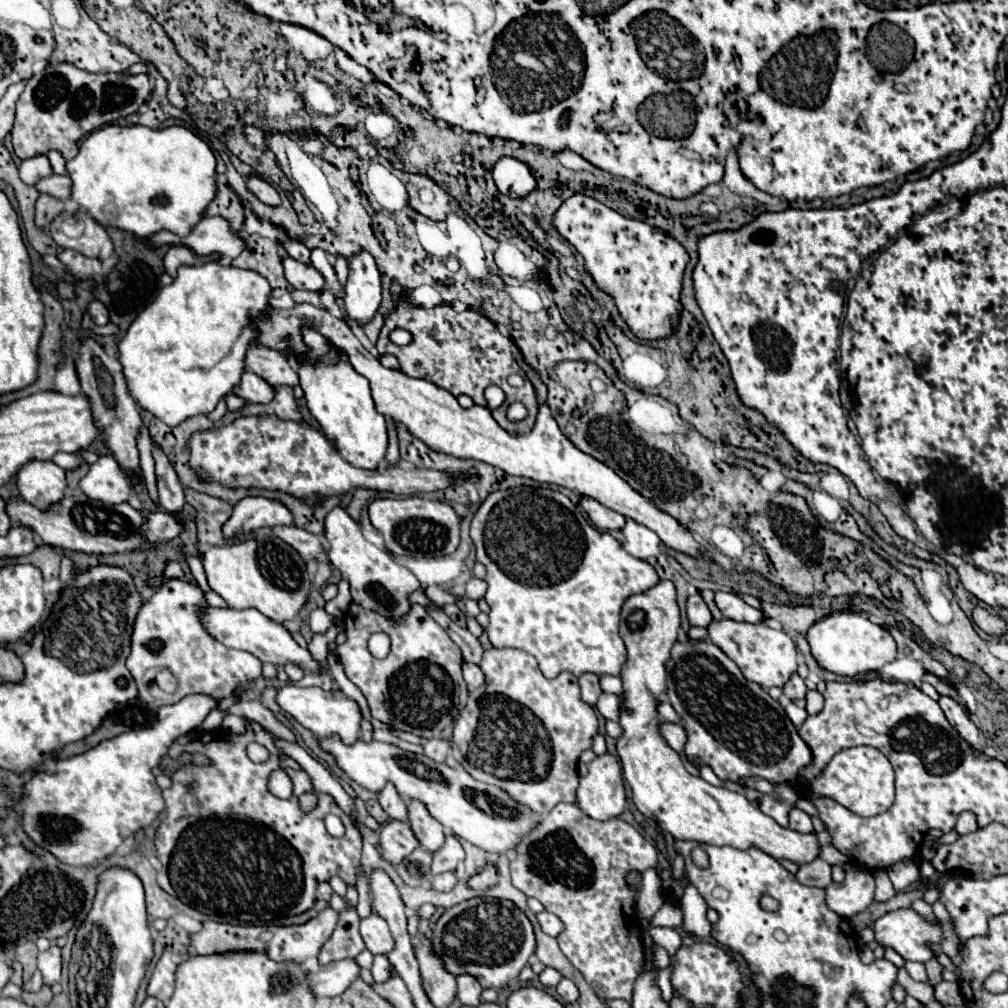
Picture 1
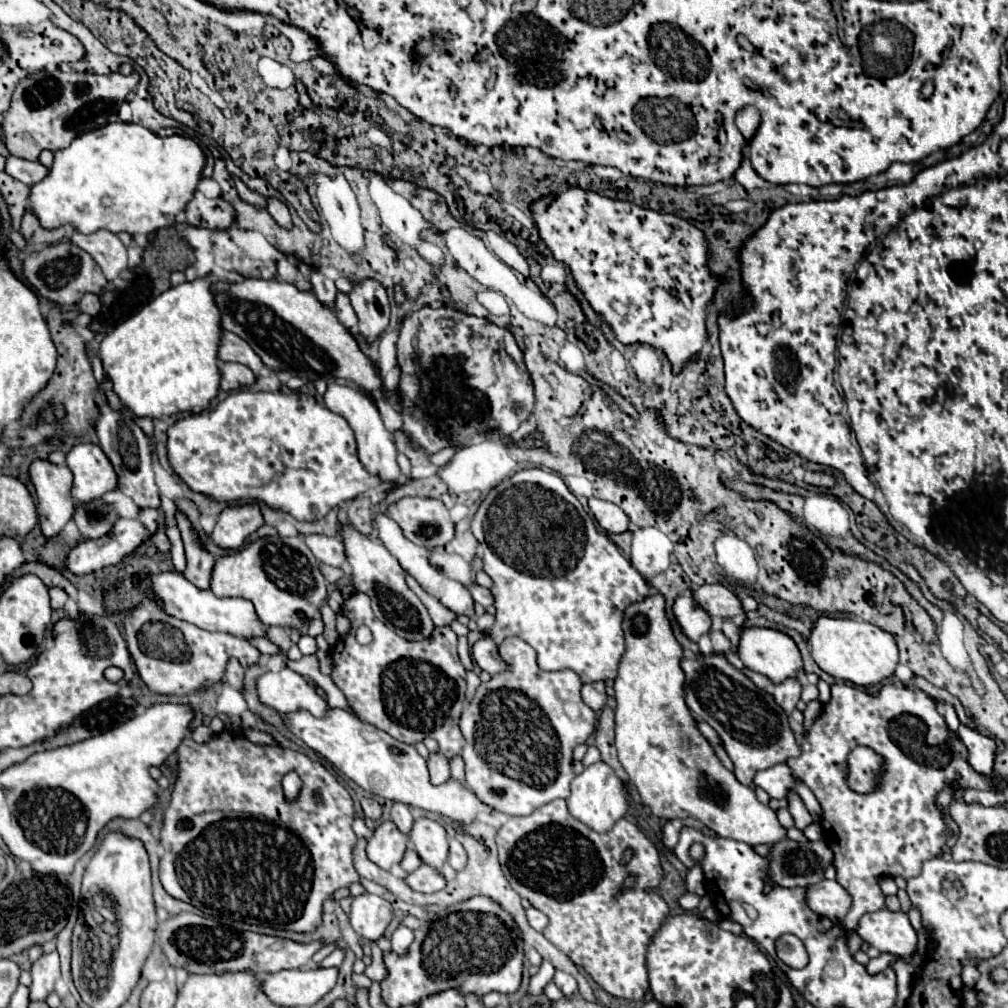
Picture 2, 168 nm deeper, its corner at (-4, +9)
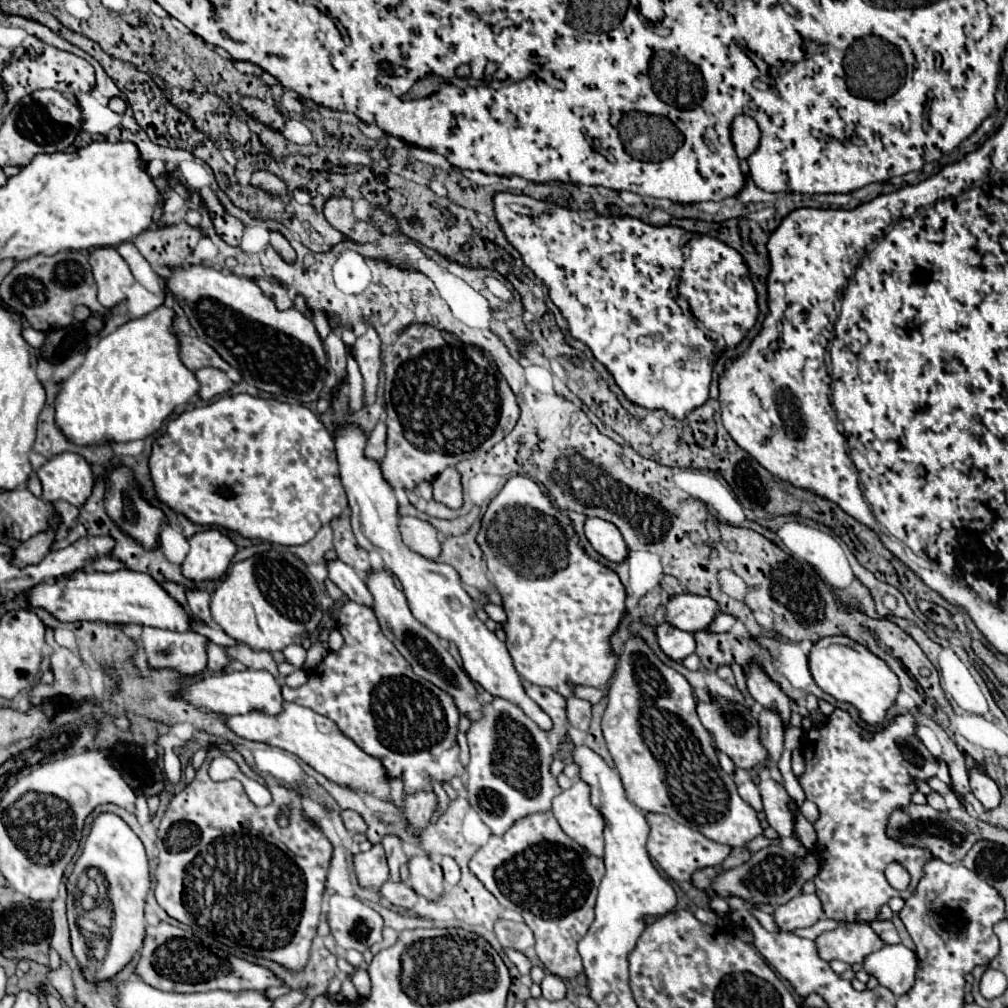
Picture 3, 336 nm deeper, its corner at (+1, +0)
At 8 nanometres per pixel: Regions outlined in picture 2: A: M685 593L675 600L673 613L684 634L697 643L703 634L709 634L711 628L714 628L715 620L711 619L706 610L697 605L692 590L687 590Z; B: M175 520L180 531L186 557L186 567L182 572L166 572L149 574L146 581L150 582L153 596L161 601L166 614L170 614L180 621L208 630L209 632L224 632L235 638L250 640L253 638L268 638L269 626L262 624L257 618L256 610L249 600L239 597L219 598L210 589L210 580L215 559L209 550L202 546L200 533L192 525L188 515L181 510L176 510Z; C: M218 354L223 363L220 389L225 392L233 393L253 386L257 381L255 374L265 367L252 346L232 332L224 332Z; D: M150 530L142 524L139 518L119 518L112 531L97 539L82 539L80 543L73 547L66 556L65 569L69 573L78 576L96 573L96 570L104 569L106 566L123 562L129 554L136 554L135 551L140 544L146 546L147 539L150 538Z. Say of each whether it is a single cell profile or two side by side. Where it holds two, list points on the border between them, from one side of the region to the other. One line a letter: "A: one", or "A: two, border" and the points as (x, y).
A: one
B: two, border (182, 572), (197, 587), (208, 589)
C: two, border (223, 363), (226, 361), (238, 362), (246, 365), (255, 373)
D: one

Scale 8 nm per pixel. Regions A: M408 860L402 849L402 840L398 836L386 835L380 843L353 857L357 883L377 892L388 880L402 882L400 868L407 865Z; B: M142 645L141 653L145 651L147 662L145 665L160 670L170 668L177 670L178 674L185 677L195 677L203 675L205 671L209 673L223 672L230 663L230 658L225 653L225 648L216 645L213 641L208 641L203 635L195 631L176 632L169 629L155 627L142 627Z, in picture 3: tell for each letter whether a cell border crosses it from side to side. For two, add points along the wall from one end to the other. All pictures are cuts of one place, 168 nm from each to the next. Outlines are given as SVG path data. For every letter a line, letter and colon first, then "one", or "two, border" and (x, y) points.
A: two, border (380, 842), (388, 867), (389, 879)
B: two, border (208, 641), (205, 644), (207, 670)

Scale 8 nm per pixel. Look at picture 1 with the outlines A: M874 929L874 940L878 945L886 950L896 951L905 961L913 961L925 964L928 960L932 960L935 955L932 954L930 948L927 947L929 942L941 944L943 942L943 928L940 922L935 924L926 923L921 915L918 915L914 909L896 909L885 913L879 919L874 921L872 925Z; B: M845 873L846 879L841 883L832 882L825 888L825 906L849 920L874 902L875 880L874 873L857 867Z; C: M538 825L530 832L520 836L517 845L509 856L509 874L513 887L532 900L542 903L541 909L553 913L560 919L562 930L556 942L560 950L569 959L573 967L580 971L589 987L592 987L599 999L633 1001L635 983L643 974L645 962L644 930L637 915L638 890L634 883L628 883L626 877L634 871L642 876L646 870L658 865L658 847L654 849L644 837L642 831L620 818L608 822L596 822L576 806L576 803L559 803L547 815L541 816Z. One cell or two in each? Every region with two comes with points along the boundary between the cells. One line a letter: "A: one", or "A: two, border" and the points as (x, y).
A: one
B: one
C: one

